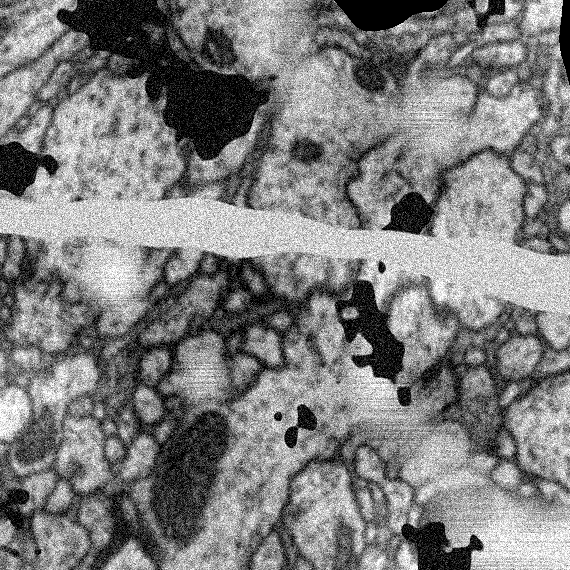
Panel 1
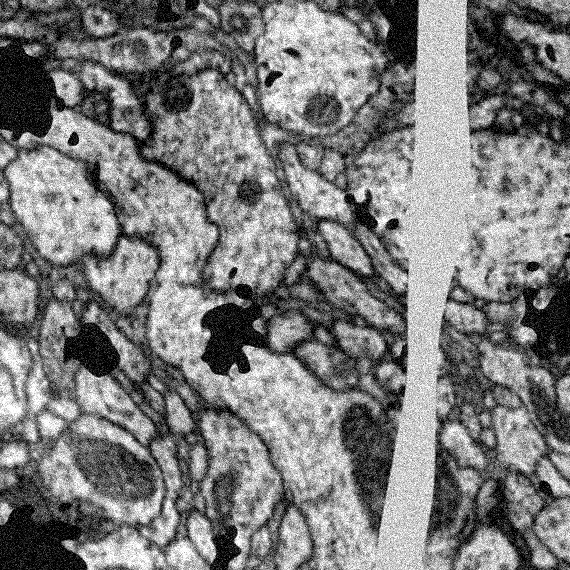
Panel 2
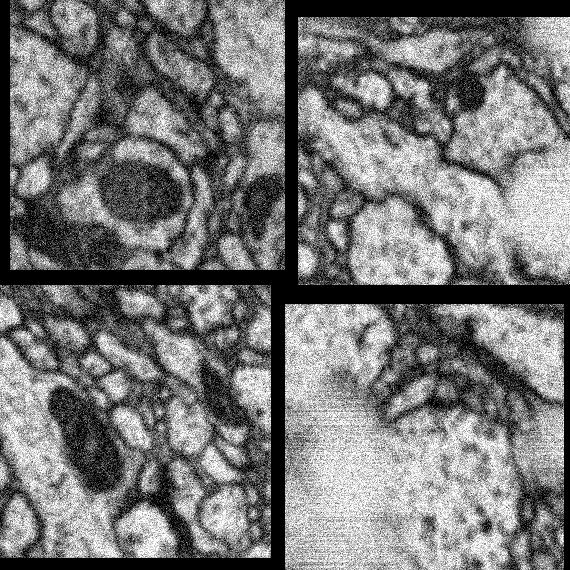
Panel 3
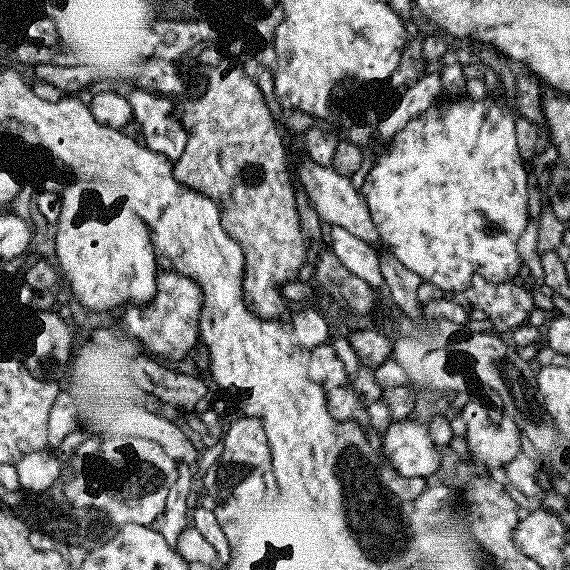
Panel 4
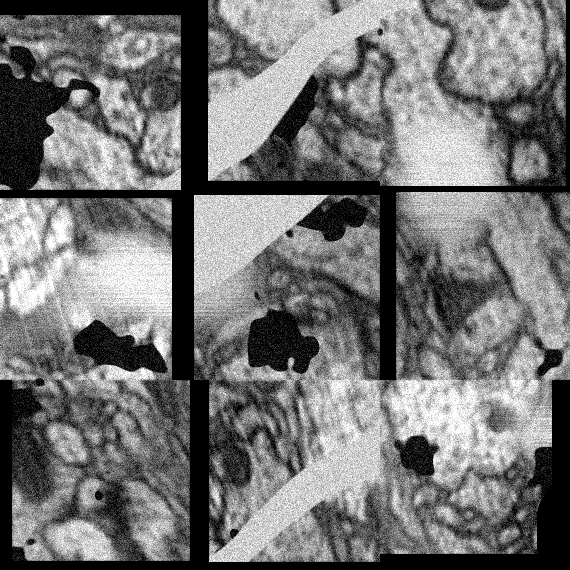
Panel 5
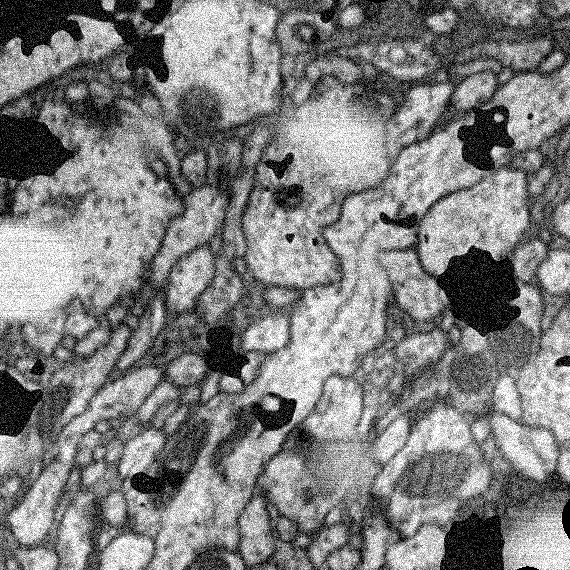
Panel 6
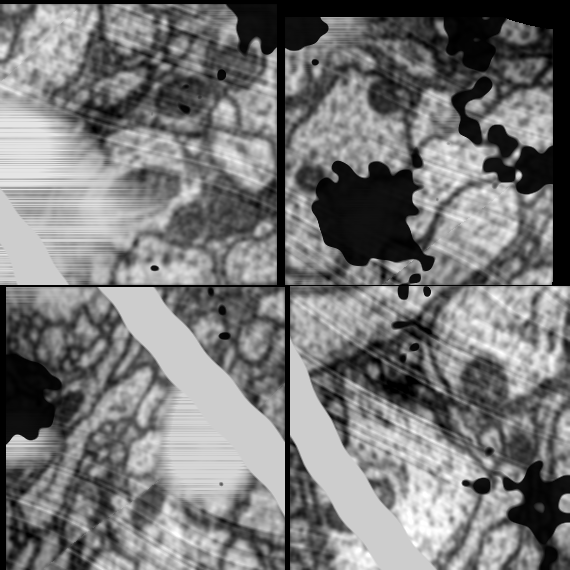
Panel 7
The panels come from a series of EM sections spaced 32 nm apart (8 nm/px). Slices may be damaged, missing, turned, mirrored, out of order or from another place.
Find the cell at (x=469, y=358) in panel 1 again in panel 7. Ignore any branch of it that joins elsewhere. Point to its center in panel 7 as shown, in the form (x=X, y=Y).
(x=178, y=45)

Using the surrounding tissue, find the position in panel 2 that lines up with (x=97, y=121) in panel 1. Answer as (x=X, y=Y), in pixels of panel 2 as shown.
(x=527, y=175)

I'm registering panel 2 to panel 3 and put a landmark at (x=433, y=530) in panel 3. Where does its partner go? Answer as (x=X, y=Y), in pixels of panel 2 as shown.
(x=482, y=248)

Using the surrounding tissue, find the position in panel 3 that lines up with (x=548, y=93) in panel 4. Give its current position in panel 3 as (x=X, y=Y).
(x=543, y=409)

